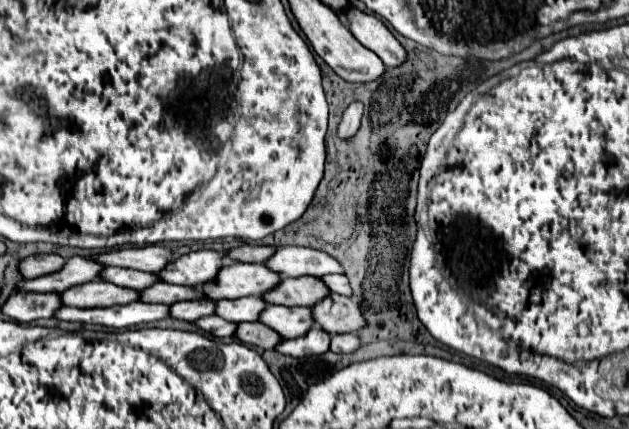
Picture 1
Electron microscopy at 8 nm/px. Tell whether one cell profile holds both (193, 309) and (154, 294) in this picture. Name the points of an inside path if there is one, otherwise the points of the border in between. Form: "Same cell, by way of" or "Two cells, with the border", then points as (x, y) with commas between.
Two cells, with the border (169, 307), (171, 305), (174, 305), (176, 302), (195, 300), (203, 297)

